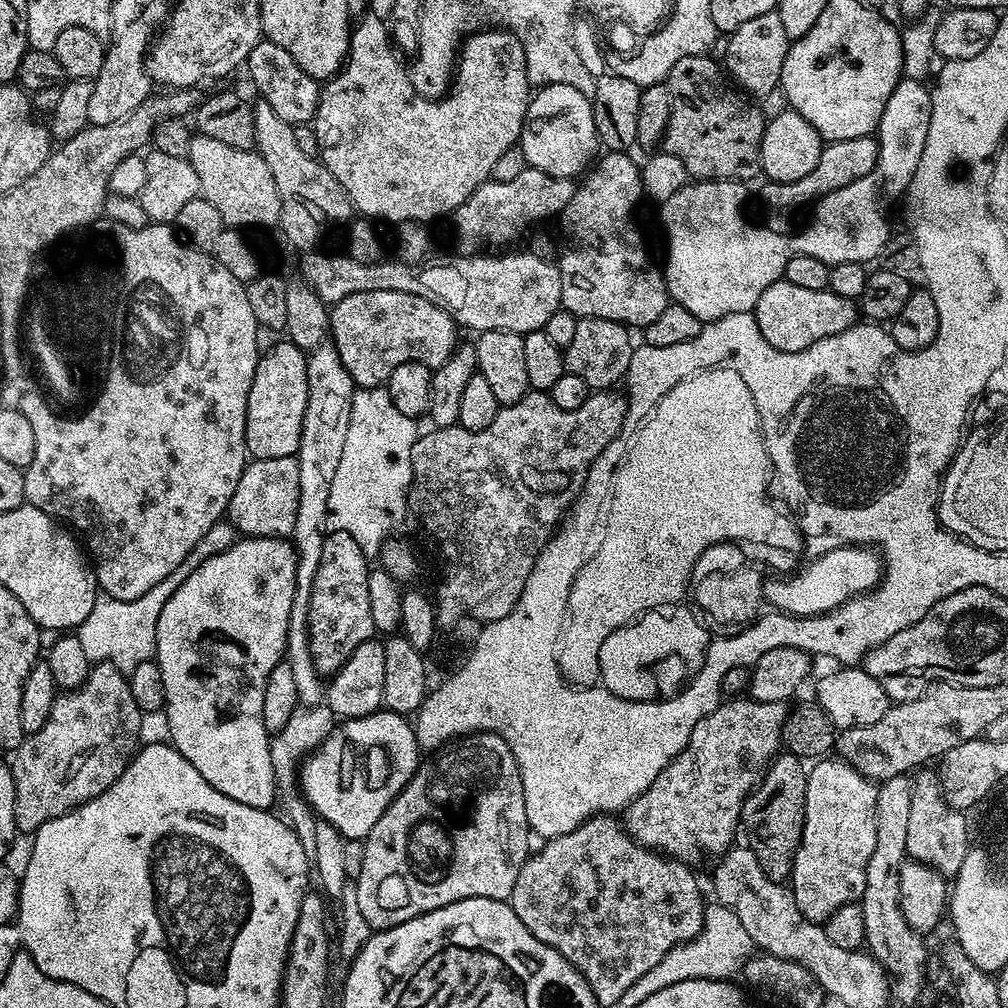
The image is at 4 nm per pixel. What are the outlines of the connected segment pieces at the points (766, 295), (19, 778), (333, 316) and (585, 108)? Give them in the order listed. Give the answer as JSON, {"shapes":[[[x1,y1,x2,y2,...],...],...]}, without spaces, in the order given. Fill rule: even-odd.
{"shapes":[[[783,278,766,286,762,298,758,298,754,315,762,338,779,352,801,352,822,338,842,334,850,325,857,323,858,308,855,303,827,290,806,290,786,282]],[[92,664,88,669,88,681,81,688,59,693,52,713,42,730,25,735,11,753,10,767,14,784,14,822,17,833,34,834,46,822,62,814,72,812,88,800,98,798,128,769,138,749,140,740,140,717,142,713,134,694,130,694,128,677,113,664]],[[370,290,350,294,330,308,330,343,338,350,338,358,342,358,342,366,346,366,357,388,383,385,394,369,402,366,402,362,422,362,427,368,435,370,456,349,456,332,458,325,445,308,433,300,427,300,425,296,402,294,398,290]],[[545,84,539,90,541,92,537,96,535,93,528,101,519,148,525,155,527,167,542,170,542,174,550,174,554,178,572,180,579,177,597,155,598,141,591,99,569,84]]]}

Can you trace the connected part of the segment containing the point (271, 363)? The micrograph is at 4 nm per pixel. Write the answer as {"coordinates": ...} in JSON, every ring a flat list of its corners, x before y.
{"coordinates":[[291,342,276,344,260,357,250,398,246,406,246,446,252,460,286,458,300,451,302,418,306,414,308,383,306,366,308,357,299,346]]}

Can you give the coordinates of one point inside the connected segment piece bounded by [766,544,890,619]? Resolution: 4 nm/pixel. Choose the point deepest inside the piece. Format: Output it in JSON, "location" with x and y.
{"location":[843,577]}

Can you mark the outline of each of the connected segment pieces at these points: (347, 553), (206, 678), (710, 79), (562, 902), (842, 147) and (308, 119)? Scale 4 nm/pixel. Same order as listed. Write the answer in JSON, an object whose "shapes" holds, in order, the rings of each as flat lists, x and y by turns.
{"shapes":[[[329,532,322,542,322,558,318,561,318,574,310,594,310,654,321,674,337,672,354,654,362,642,377,635,374,618,370,615,370,594,366,587,370,560,362,554,362,546,345,532]],[[246,536,237,539,225,552,206,558,180,584,162,608,156,627,156,665,162,670,162,686,166,686,166,711,169,716,169,734,172,747,184,755,186,762,214,786,226,798,234,798,234,802,271,809,272,803,278,800,274,766,270,766,270,734,262,722,262,698,266,698,266,678,270,678,270,670,284,660,286,634,290,622,290,606,294,602,296,589,296,546,291,539,282,536]],[[705,54,674,62,666,81,672,101,670,102,670,122,664,131,662,148,663,151,674,154,674,158,680,159,686,165,689,177,696,180,749,182,748,180,754,179,756,175,759,177,762,172,760,151,766,123,764,113,751,99,746,98,743,91,733,87,725,69,719,63,716,65,710,57,711,55]],[[615,815,593,816,582,826,570,830,570,834,555,836,553,840,547,841,543,846,545,848,540,848,537,852,535,849,529,855,528,861,524,863,518,874,518,882,514,882,514,890,510,897,512,909,514,914,518,914,518,918,522,918,522,926,526,926,526,930,530,930,530,934,534,934,534,938,538,938,538,942,546,942,546,946,558,950,558,954,562,954,562,958,566,958,566,962,570,962,570,966,574,966,580,971,582,978,586,978,590,990,594,990,594,998,600,1005,610,1006,614,1002,618,1002,618,998,622,998,622,994,626,994,626,990,630,990,630,986,634,986,634,982,638,982,638,978,642,978,642,974,646,974,646,970,652,969,657,962,662,962,662,958,666,958,666,954,671,948,676,948,687,940,693,940,702,930,706,903,704,904,704,896,700,893,700,884,696,881,695,874,688,869,691,867,685,861,671,859,642,846,625,830,623,823]],[[875,135,862,138,846,138,834,140,823,145,820,161,810,174,798,178,798,182,778,182,768,180,764,188,764,200,772,208,781,208,784,212,796,212,799,208,807,209,815,205,826,194,834,190,842,190,842,186,850,186,850,182,858,182,858,178,866,178,870,170,876,168,878,162,879,139]],[[262,38,256,43,254,50,250,50,246,61,247,68,253,86,260,91,259,99,266,101,270,110,274,110,278,118,282,118,282,122,295,126,311,125,315,121,320,101,321,81,306,74,306,70,302,70,302,66,298,66,298,62,294,62,294,58,290,58,290,54,282,50,282,46]]]}

